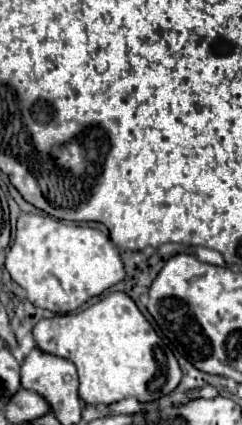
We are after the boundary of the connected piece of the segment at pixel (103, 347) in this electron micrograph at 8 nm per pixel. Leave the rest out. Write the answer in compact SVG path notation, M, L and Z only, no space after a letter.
M110 293L78 313L42 319L34 327L34 339L42 353L70 359L76 365L80 399L86 405L112 405L128 397L136 397L140 403L158 401L170 395L182 379L176 357L126 293Z

